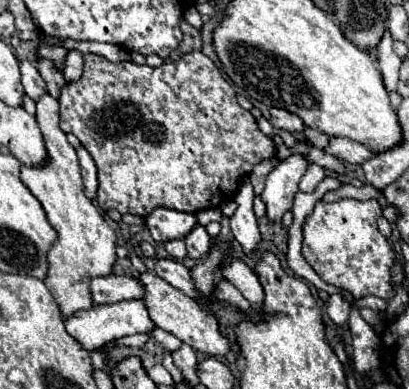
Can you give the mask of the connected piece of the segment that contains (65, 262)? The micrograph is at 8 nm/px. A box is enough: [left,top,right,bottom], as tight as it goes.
[20,93,116,317]

